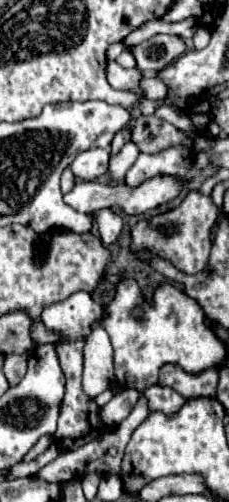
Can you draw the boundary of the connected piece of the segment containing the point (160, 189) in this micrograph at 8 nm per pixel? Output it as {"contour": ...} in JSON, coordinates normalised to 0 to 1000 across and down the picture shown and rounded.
{"contour":[[[668,355],[598,375],[555,375],[546,367],[528,371],[485,371],[485,367],[432,367],[432,363],[362,363],[345,359],[293,386],[275,386],[275,398],[328,414],[336,422],[371,422],[371,426],[397,426],[406,418],[432,418],[441,410],[493,410],[493,414],[520,414],[537,418],[546,426],[633,426],[642,418],[659,414],[686,414],[694,406],[721,406],[738,398],[755,398],[773,386],[782,386],[782,375],[790,375],[790,363],[782,355]]]}

